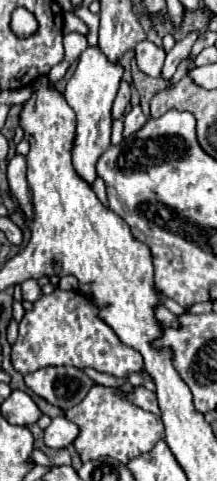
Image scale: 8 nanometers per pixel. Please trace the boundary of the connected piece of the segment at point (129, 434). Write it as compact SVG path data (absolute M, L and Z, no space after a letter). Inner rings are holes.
M94 386L94 390L90 390L90 394L78 406L70 408L66 416L80 428L74 446L82 462L110 456L128 464L140 454L150 452L154 448L154 442L164 438L164 426L160 416L146 412L138 406L130 406L130 402L122 402L122 398L114 394L114 388L106 386Z

